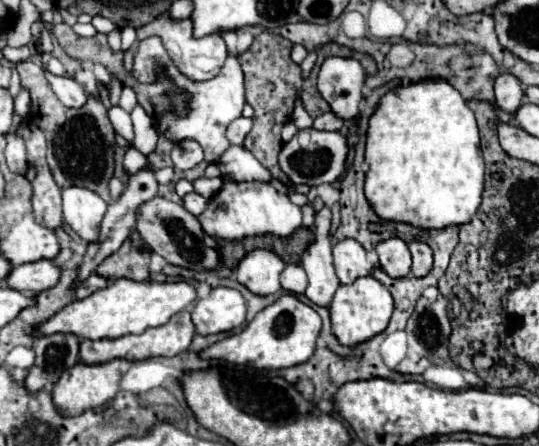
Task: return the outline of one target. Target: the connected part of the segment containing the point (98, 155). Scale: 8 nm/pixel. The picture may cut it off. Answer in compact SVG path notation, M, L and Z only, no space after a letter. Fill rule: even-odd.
M22 61L22 63L16 65L16 71L20 75L20 87L28 89L30 99L32 99L30 119L44 131L44 135L48 139L48 155L46 155L46 159L48 159L48 167L50 167L50 171L54 175L56 185L60 189L86 187L86 189L92 189L94 193L98 193L106 203L110 203L112 199L110 199L110 191L108 191L108 181L114 177L114 149L116 149L114 135L116 133L114 133L114 127L112 127L110 119L108 119L108 113L106 113L106 107L102 105L102 101L98 101L94 97L88 97L88 103L80 111L72 111L72 109L64 107L56 99L52 87L50 87L50 83L48 83L48 79L44 75L42 65L38 65L34 61Z

